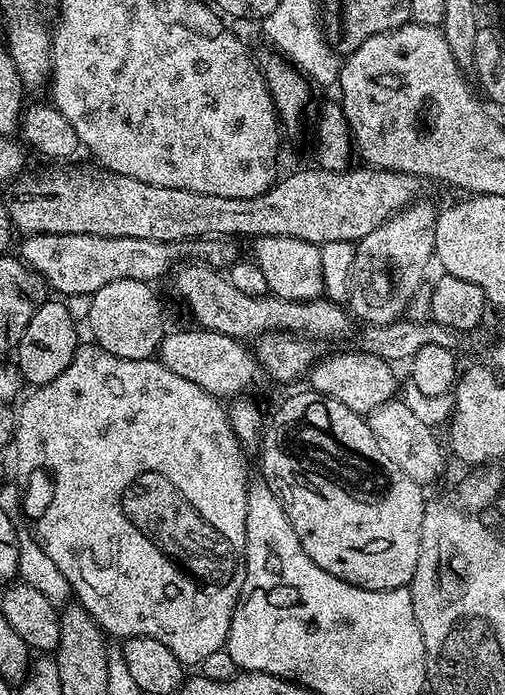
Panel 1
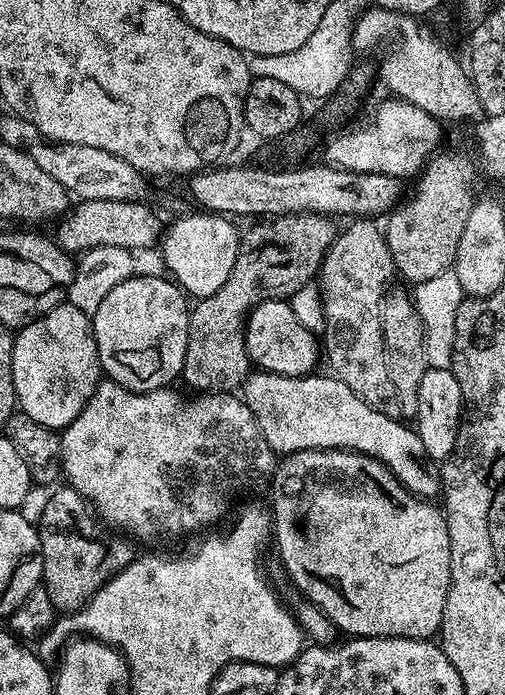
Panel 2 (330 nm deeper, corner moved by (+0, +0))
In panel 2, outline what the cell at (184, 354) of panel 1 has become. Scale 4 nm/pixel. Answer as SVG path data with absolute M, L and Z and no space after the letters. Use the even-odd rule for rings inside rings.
M256 370L249 375L242 385L242 399L250 406L250 414L258 422L266 442L277 454L301 452L302 450L318 450L319 448L346 448L361 452L378 462L382 462L410 490L421 498L436 498L441 495L440 468L437 461L426 454L426 446L422 446L422 438L415 427L409 426L403 419L382 414L382 410L374 410L374 406L366 406L346 382L331 374L313 374L311 376L283 376L277 372Z

